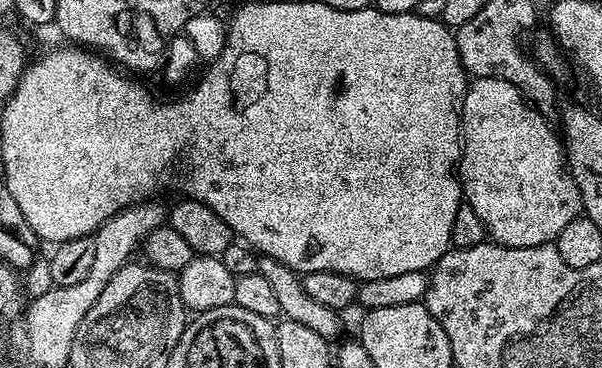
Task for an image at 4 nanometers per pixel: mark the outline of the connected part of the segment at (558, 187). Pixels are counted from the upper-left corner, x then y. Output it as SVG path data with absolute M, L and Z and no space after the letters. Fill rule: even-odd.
M479 77L468 82L459 106L461 160L459 180L464 204L479 215L486 234L496 244L522 249L556 242L559 231L582 212L581 196L567 171L567 154L558 130L535 111L511 83L498 77Z

